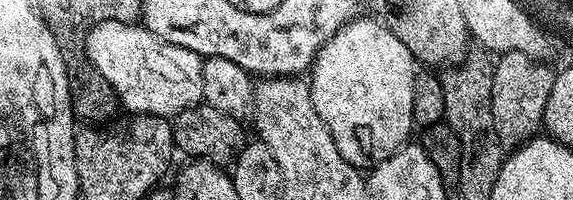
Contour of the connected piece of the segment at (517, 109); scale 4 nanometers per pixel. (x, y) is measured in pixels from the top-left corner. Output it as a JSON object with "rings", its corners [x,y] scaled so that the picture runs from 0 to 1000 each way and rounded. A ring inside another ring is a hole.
{"rings":[[[906,255],[873,270],[866,305],[859,330],[857,575],[864,595],[864,675],[871,675],[876,750],[894,755],[946,660],[969,345],[951,325],[958,315],[949,300]]]}

